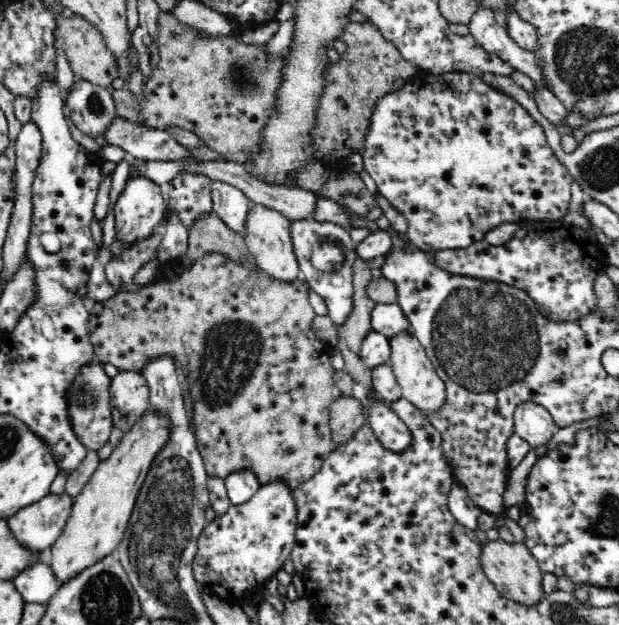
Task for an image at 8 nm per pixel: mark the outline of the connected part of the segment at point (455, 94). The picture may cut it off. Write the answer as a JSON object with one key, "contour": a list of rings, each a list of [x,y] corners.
{"contour":[[[421,70],[410,83],[402,85],[393,94],[378,98],[374,112],[372,112],[372,118],[370,118],[370,130],[364,142],[365,148],[362,152],[364,169],[376,183],[379,194],[406,217],[408,221],[407,236],[413,249],[433,252],[442,249],[466,248],[474,242],[480,242],[485,238],[487,232],[506,222],[562,220],[568,210],[568,204],[570,204],[572,175],[560,163],[560,160],[556,159],[553,150],[547,144],[543,127],[530,116],[530,113],[519,102],[471,73],[453,71],[436,75]]]}

